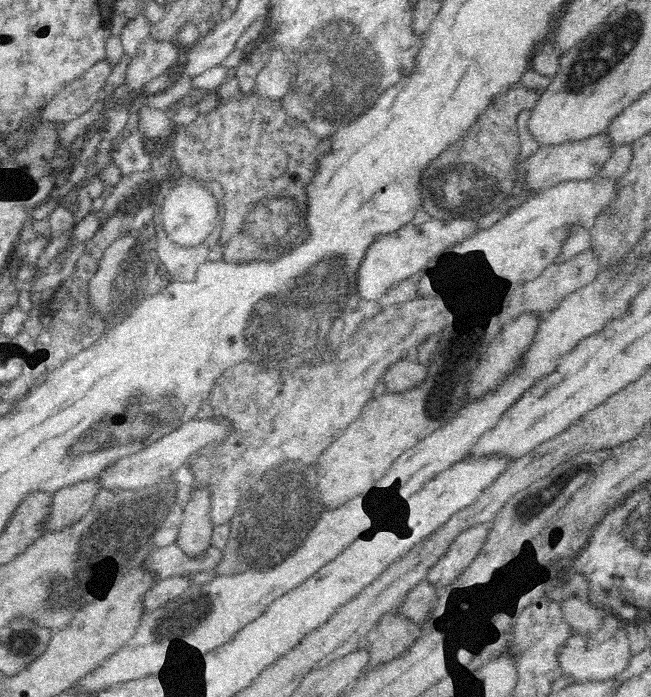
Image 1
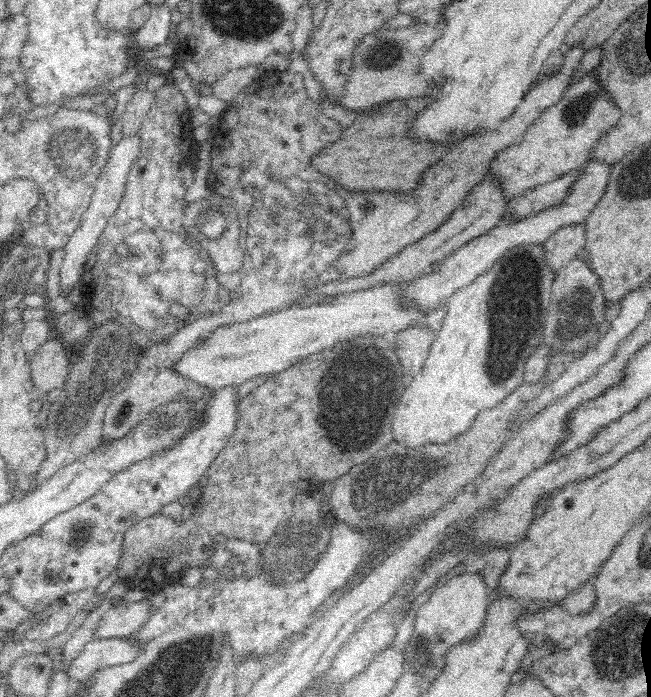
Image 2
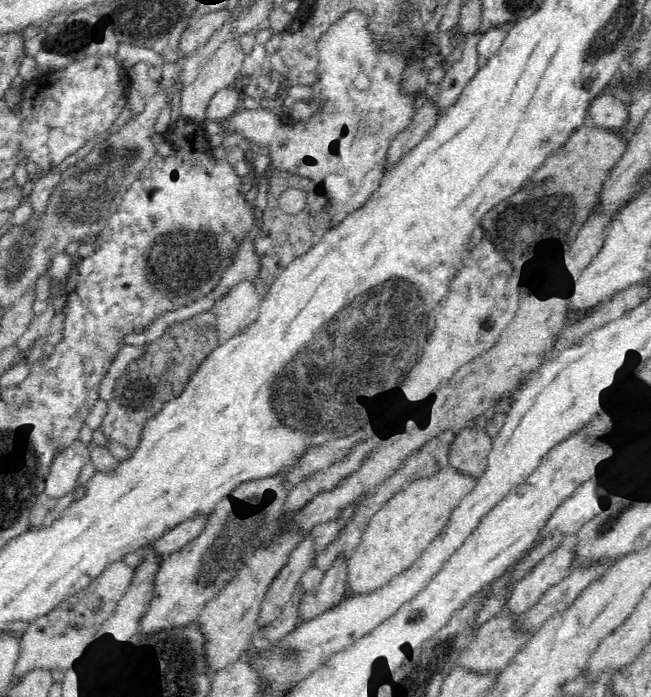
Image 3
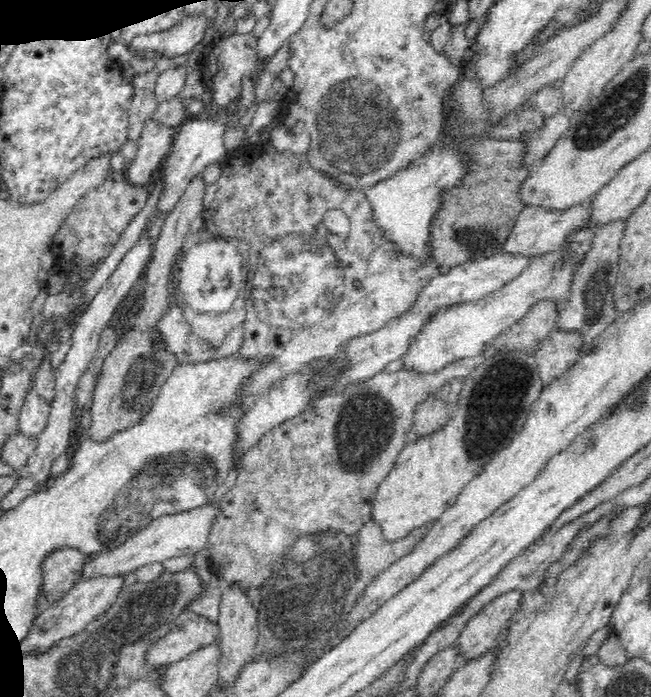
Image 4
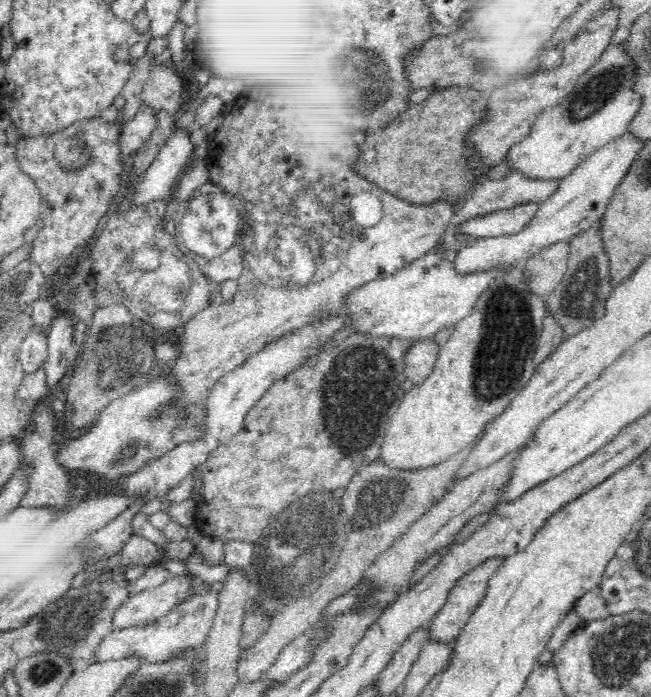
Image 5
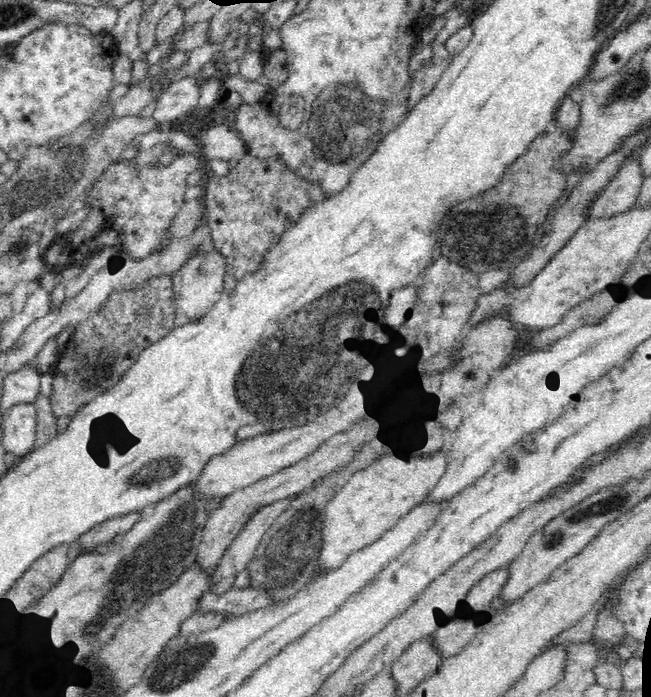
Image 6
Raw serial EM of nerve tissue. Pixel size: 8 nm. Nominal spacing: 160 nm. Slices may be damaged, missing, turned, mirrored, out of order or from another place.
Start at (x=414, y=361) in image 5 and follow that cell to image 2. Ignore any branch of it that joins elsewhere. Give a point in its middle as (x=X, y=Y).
(x=412, y=345)

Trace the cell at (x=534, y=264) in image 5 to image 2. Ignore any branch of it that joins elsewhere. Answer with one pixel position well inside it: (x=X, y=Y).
(x=566, y=244)

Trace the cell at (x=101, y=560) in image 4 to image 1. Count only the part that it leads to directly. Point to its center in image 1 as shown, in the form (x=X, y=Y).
(x=157, y=463)

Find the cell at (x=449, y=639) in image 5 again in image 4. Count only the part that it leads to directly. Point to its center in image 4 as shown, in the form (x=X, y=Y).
(x=479, y=635)

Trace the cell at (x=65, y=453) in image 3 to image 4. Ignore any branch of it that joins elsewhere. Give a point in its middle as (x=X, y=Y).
(x=33, y=417)

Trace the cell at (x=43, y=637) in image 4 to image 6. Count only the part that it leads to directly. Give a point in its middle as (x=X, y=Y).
(x=104, y=533)

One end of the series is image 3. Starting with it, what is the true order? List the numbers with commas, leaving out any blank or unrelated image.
3, 6, 1, 4, 5, 2

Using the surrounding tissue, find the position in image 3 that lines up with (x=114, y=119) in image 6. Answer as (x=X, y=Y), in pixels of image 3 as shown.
(x=143, y=134)

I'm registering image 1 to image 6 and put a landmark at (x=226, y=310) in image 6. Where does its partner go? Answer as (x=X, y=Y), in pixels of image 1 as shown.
(x=215, y=267)

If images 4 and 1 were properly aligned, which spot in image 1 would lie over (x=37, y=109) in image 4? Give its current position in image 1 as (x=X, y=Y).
(x=21, y=31)

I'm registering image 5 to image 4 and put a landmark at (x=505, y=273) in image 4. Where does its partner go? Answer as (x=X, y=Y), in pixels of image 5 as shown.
(x=505, y=234)

